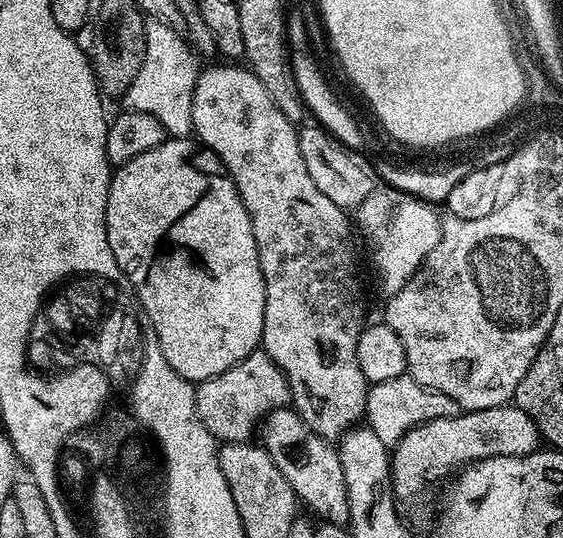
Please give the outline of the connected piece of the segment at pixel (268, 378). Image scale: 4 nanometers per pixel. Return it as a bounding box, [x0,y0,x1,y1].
[195,348,290,443]

